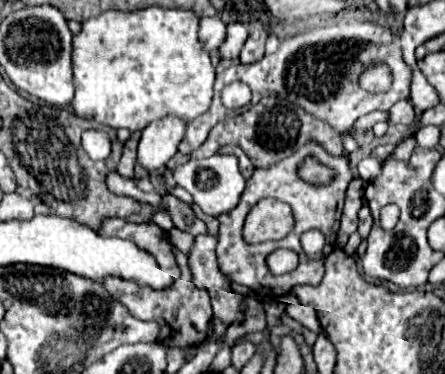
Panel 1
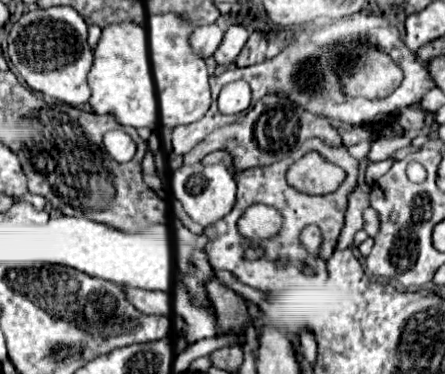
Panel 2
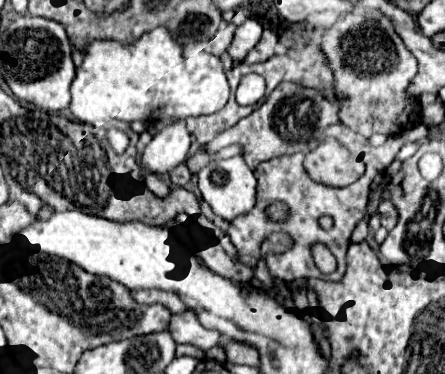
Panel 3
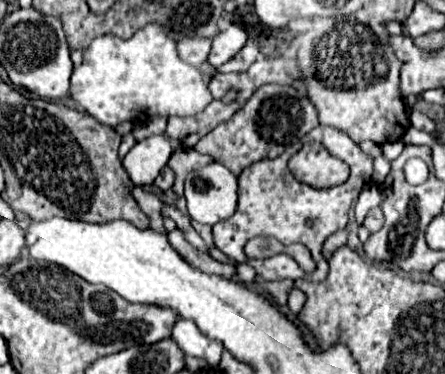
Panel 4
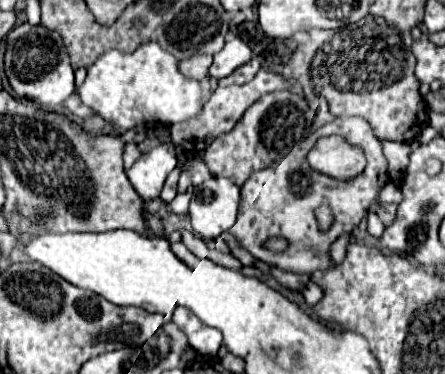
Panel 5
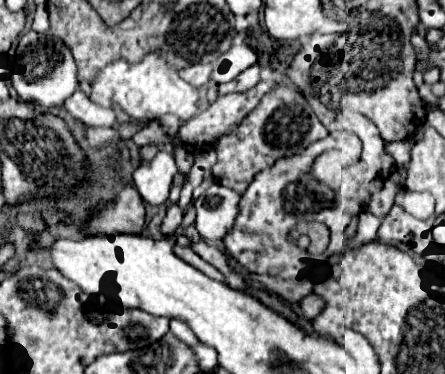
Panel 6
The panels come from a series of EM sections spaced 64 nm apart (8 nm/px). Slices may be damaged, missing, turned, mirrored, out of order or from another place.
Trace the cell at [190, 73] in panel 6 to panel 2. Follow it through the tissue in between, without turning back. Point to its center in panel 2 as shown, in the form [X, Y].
[208, 38]

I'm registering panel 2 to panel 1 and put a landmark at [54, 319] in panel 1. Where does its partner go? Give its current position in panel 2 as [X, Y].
[58, 316]

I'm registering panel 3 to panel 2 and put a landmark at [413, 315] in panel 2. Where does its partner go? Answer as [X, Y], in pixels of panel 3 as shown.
[429, 306]

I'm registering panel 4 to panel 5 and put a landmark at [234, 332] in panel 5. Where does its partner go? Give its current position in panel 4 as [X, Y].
[238, 342]

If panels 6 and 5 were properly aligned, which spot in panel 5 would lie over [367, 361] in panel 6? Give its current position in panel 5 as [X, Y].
[372, 364]

